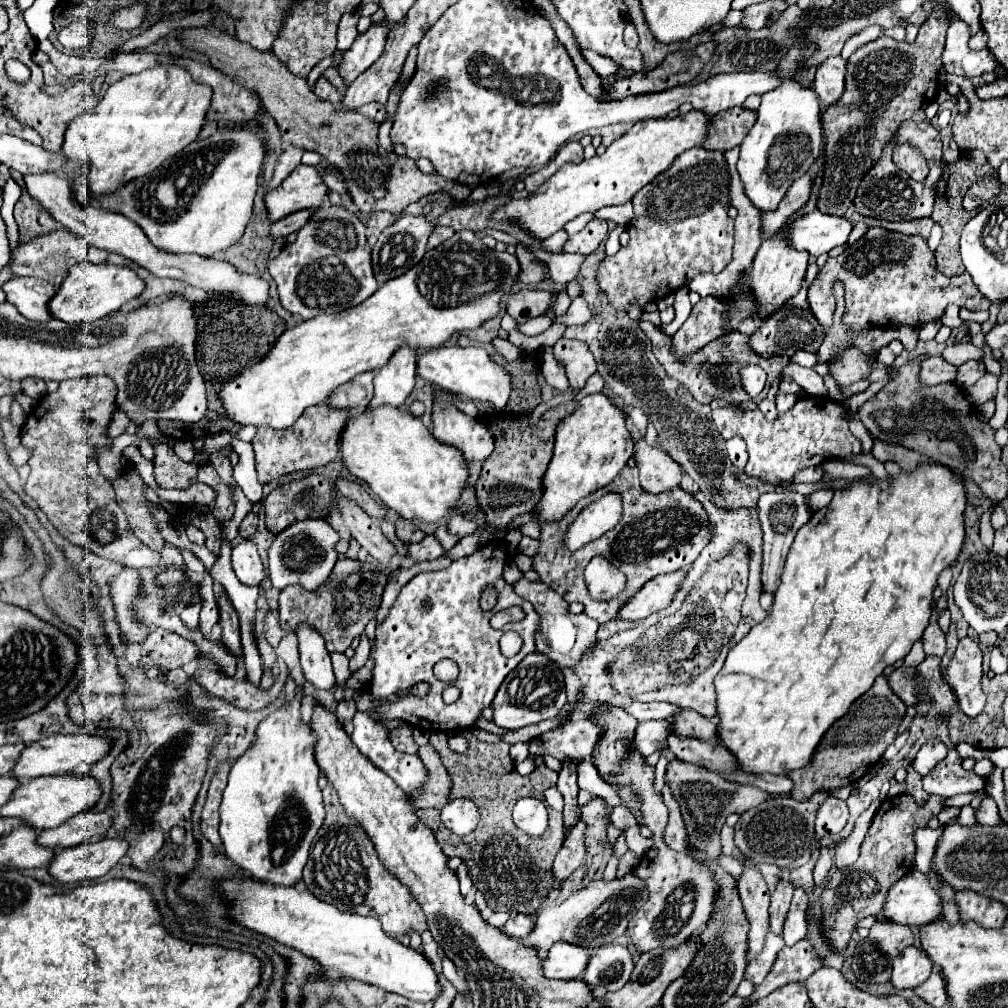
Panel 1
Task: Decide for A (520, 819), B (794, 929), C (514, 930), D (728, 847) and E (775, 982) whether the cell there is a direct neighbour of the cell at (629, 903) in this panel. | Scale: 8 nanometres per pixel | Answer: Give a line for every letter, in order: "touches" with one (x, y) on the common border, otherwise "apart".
A: apart
B: apart
C: touches (530, 929)
D: apart
E: apart

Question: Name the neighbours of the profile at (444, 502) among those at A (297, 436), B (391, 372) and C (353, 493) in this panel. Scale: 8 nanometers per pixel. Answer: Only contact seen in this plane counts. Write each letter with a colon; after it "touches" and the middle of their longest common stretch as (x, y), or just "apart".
A: touches (340, 433)
B: touches (385, 403)
C: touches (381, 504)

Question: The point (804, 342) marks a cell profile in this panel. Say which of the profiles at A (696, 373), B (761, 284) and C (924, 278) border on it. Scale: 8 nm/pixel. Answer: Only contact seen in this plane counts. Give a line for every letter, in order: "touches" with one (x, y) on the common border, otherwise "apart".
A: touches (762, 355)
B: touches (786, 303)
C: touches (811, 310)

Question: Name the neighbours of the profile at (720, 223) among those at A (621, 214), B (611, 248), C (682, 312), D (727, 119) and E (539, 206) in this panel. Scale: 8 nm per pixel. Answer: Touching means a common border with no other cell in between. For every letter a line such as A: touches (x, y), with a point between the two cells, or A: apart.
A: touches (633, 212)
B: touches (615, 254)
C: touches (679, 287)
D: touches (712, 150)
E: touches (665, 168)

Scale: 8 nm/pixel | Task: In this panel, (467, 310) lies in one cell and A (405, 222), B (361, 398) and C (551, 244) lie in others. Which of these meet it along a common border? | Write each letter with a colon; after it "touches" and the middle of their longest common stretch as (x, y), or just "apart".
A: touches (406, 271)
B: touches (345, 382)
C: apart

